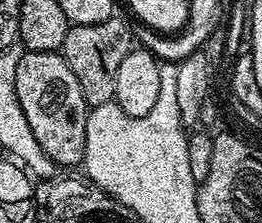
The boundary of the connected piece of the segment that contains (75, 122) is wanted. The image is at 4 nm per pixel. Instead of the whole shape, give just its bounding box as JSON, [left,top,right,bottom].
[16,52,90,167]

